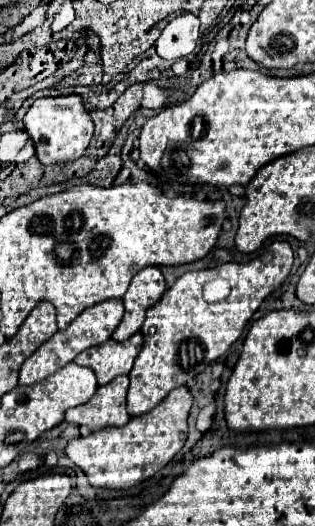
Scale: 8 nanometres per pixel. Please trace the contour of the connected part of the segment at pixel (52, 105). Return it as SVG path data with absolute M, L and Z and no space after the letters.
M59 95L59 97L43 97L35 99L29 111L23 117L25 131L33 139L37 159L43 165L65 163L81 157L93 137L93 121L83 107L83 99L79 95Z

